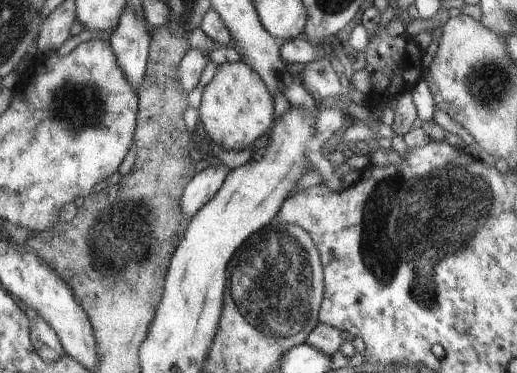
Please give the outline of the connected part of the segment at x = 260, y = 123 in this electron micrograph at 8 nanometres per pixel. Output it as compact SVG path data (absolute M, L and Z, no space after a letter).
M242 60L216 65L212 79L202 88L198 130L225 150L243 150L272 123L272 97L263 79Z

